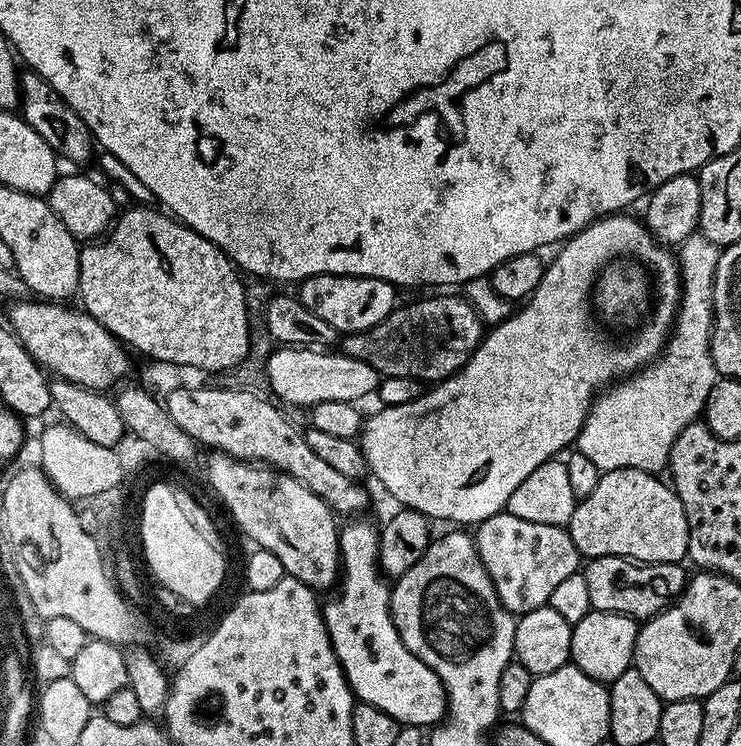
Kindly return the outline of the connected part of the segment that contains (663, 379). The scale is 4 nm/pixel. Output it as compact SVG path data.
M687 236L678 245L678 276L682 281L682 295L678 300L678 311L674 331L666 341L666 347L655 360L643 370L629 375L625 384L617 383L603 393L604 404L632 404L640 408L640 467L638 470L660 474L665 471L672 443L687 424L693 423L705 411L707 398L718 379L712 361L710 342L712 341L712 279L718 266L721 249L704 236Z

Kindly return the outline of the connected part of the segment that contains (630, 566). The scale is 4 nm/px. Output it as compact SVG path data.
M598 556L589 559L582 571L595 611L631 616L643 622L664 611L683 592L686 575L682 569L680 564L641 564L622 556Z

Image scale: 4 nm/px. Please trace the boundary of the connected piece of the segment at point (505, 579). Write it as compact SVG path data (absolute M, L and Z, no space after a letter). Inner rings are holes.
M507 510L493 512L490 518L481 522L475 529L474 539L498 598L513 614L545 607L556 587L582 568L582 557L567 527L530 522L526 518L515 517Z

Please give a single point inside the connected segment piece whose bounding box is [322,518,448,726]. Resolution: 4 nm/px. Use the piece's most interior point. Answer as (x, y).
(382, 671)

